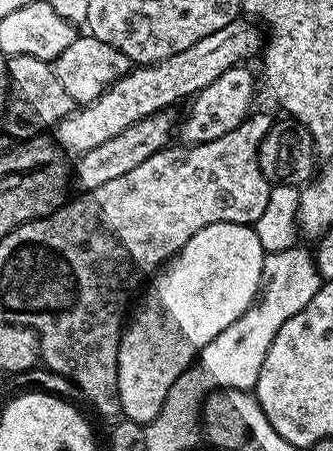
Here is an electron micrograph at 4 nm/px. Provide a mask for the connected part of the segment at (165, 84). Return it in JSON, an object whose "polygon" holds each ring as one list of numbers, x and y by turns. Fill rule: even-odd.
{"polygon":[[238,17,231,25,223,25,223,29,215,29,215,33,203,37,203,41,195,41,195,45,183,49,183,53,175,53,158,63,134,66,95,101,78,106,66,119,58,121,55,142,65,153,95,149,95,145,103,145,103,141,123,133,127,125,135,125,135,121,143,121,143,117,151,117,151,113,176,108,180,99,192,100,194,95,207,89,215,77,227,73,227,69,242,66,249,61,245,59,260,56,262,51,262,28,248,18]]}

